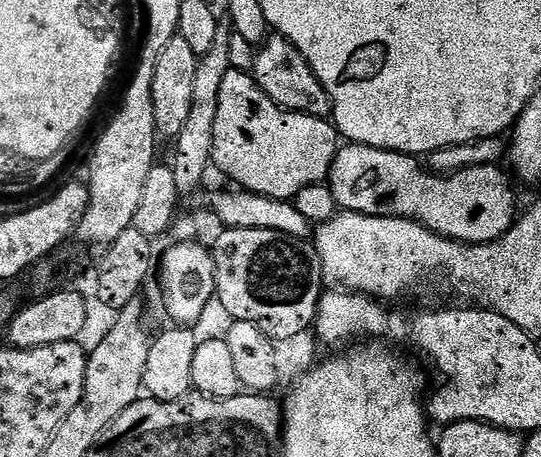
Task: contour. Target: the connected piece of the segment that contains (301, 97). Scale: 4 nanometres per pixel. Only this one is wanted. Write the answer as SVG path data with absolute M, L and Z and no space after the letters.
M278 33L268 34L255 53L253 74L257 85L269 98L285 111L300 111L303 115L315 115L327 119L331 115L331 98L305 61L305 57L288 39Z

